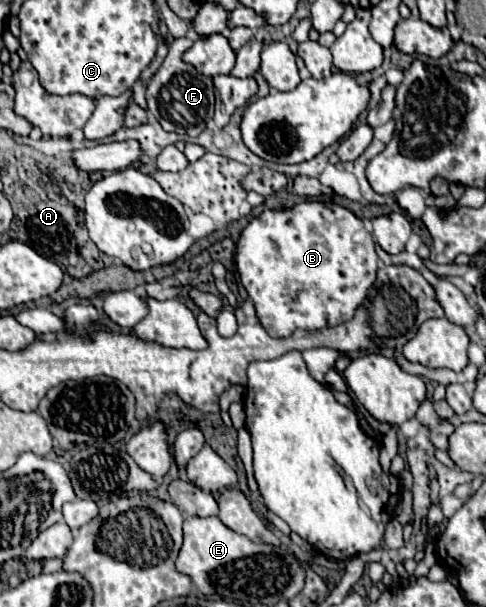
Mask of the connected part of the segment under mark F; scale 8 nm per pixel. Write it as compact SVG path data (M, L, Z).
M186 36L174 38L170 42L166 60L158 68L158 72L152 76L152 80L148 82L146 100L148 100L150 114L160 122L164 130L198 136L206 128L208 120L212 120L214 116L214 84L210 78L206 78L194 66L182 60L182 54L190 46L192 46L192 40Z

